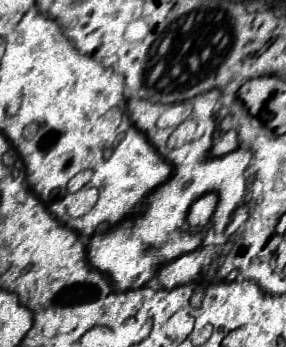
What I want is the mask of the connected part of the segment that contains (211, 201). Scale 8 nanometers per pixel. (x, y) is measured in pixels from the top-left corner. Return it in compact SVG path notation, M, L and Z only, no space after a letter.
M208 192L208 194L200 196L200 198L192 204L192 208L190 208L190 212L188 212L188 222L190 222L190 226L194 226L194 228L206 226L206 224L210 222L210 218L212 218L214 210L216 210L216 204L218 204L218 194Z

